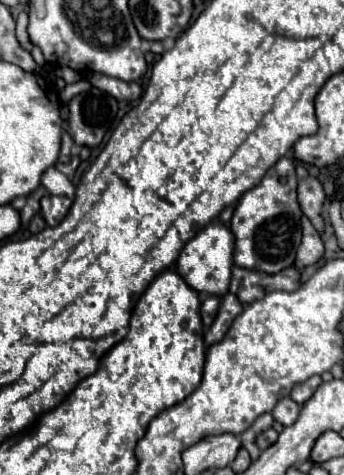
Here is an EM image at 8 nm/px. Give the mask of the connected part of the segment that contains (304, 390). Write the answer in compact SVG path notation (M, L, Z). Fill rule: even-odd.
M313 375L313 377L309 377L307 381L303 381L303 383L299 383L299 385L293 387L291 399L295 399L295 403L303 405L303 403L315 393L315 389L317 389L319 385L321 385L321 377L319 377L319 375Z

